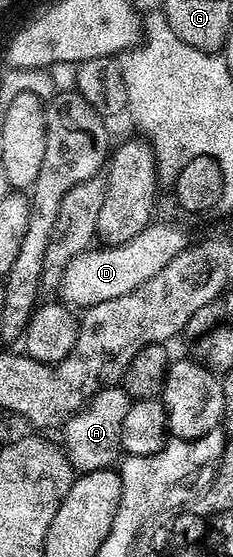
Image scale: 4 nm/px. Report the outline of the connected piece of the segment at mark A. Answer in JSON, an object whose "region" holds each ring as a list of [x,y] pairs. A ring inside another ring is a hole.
{"region":[[[111,386],[95,392],[89,397],[88,406],[83,406],[66,421],[66,444],[64,451],[75,473],[81,474],[111,467],[122,452],[122,423],[124,414],[128,414],[131,399],[121,387]]]}

